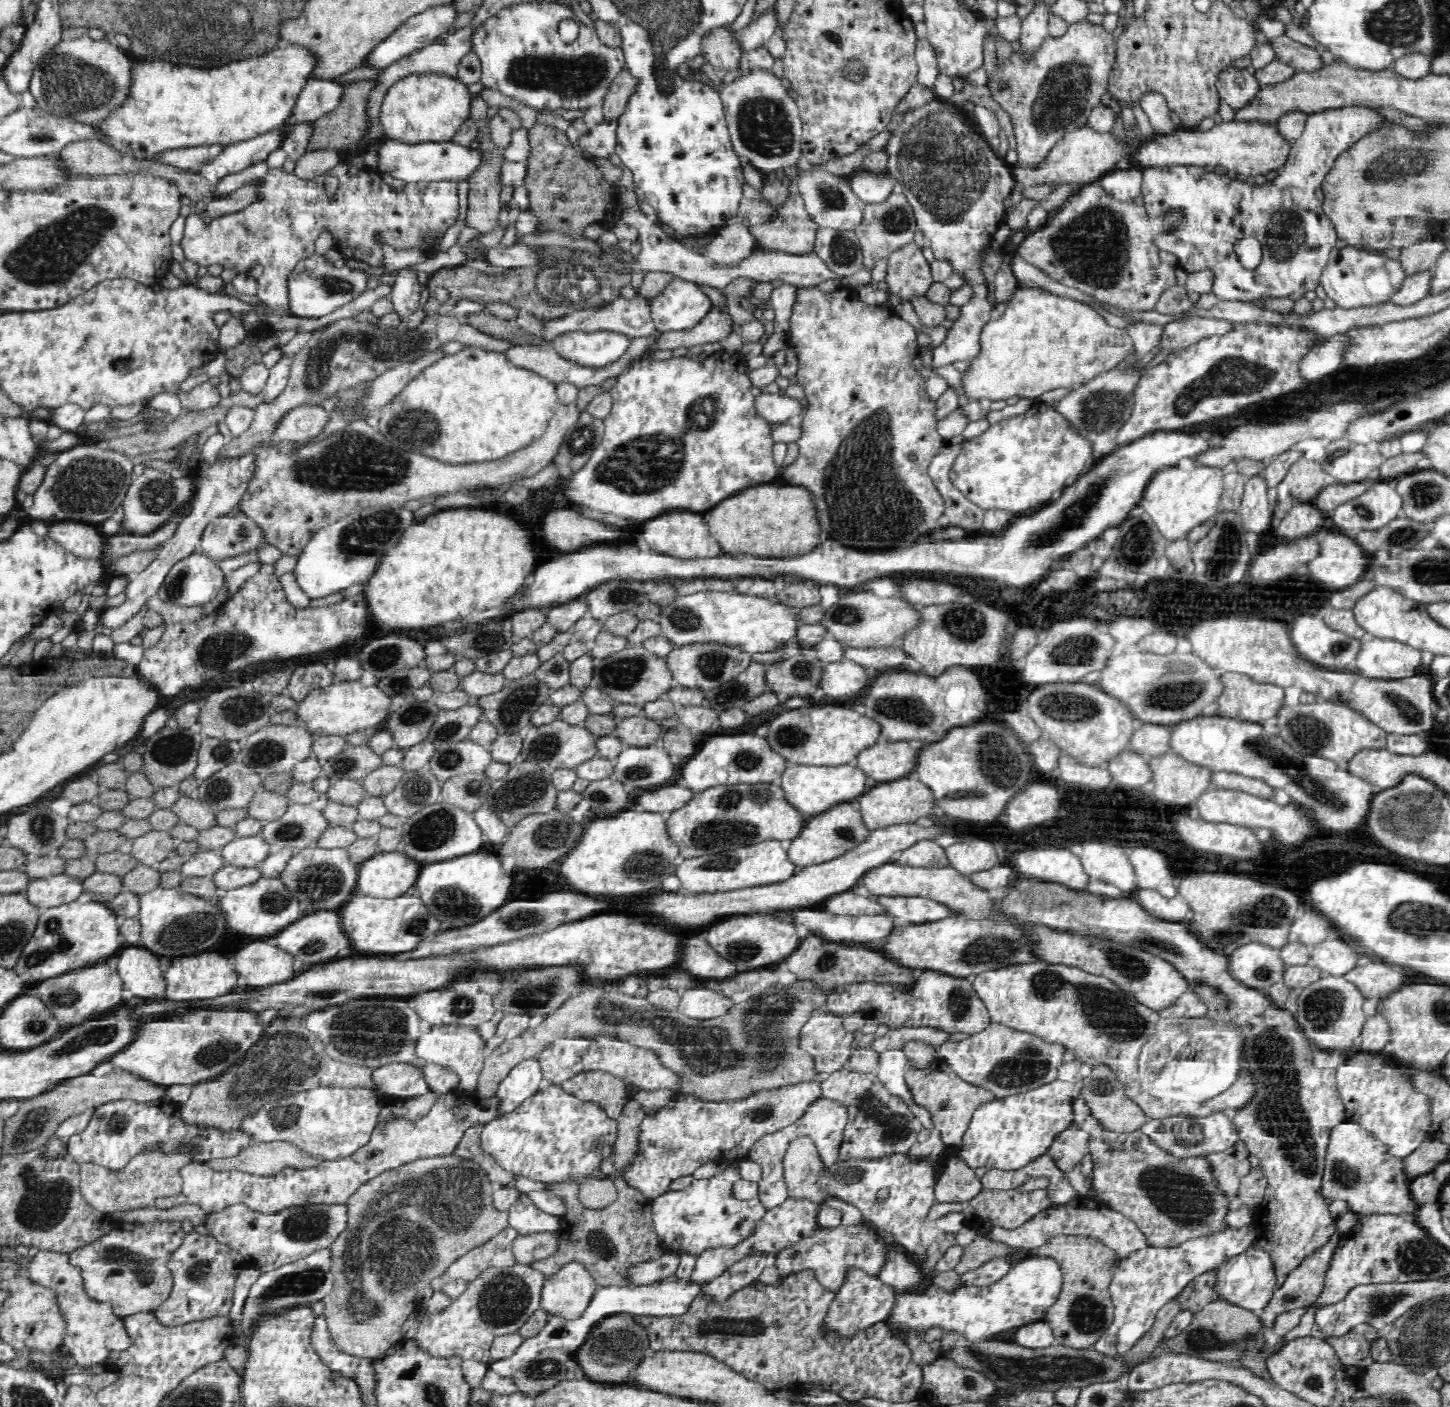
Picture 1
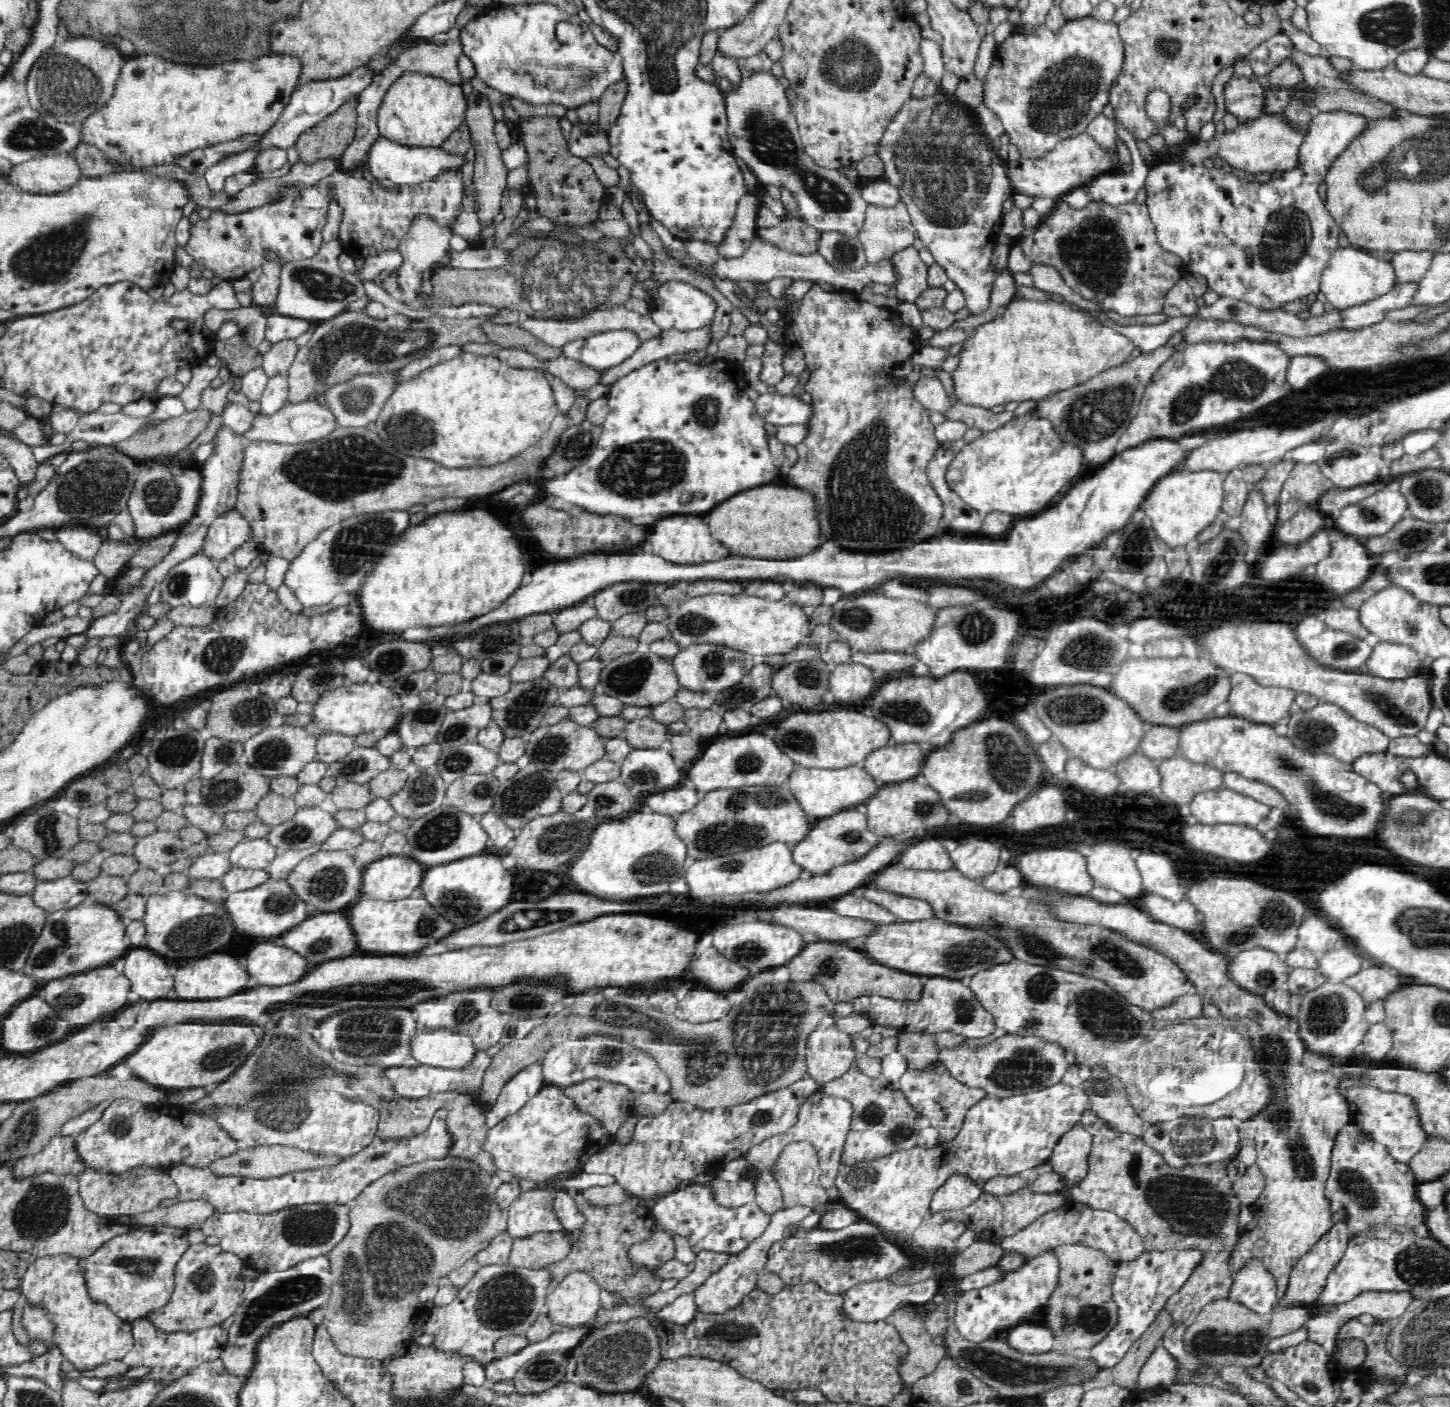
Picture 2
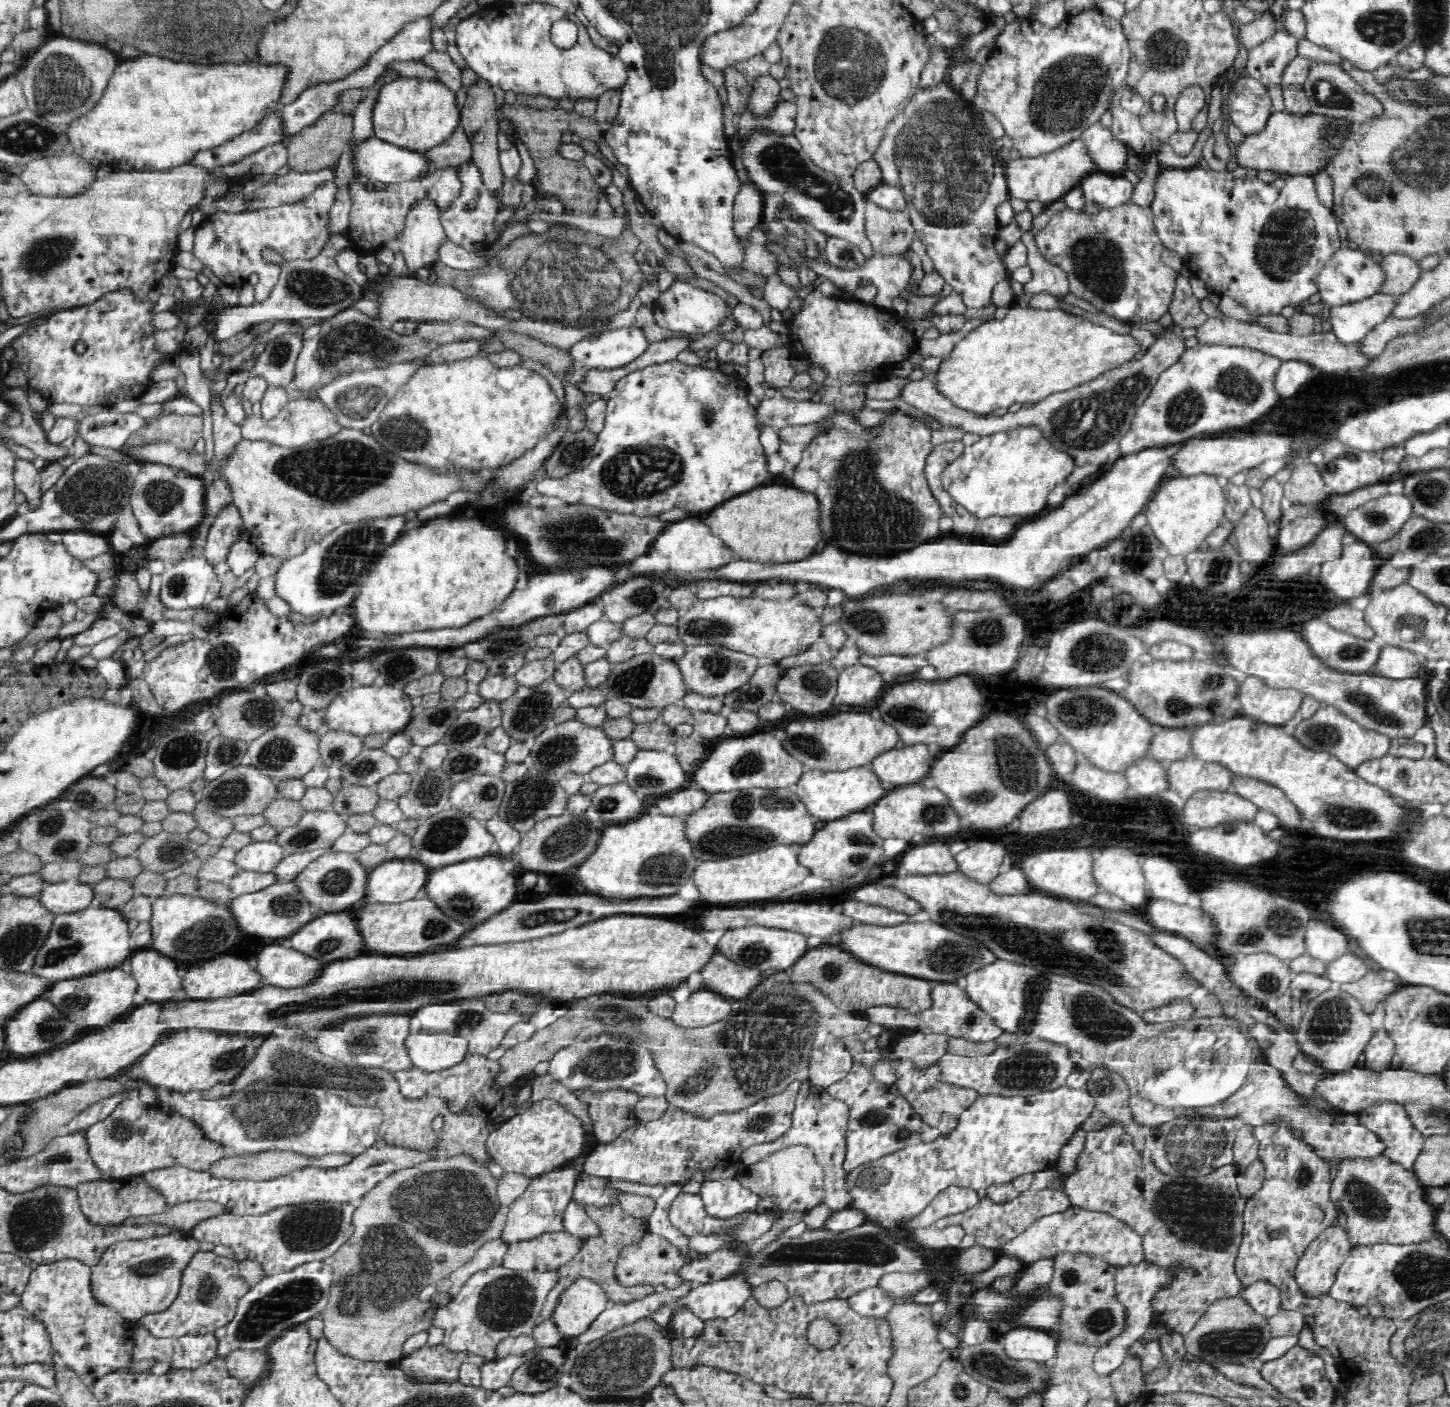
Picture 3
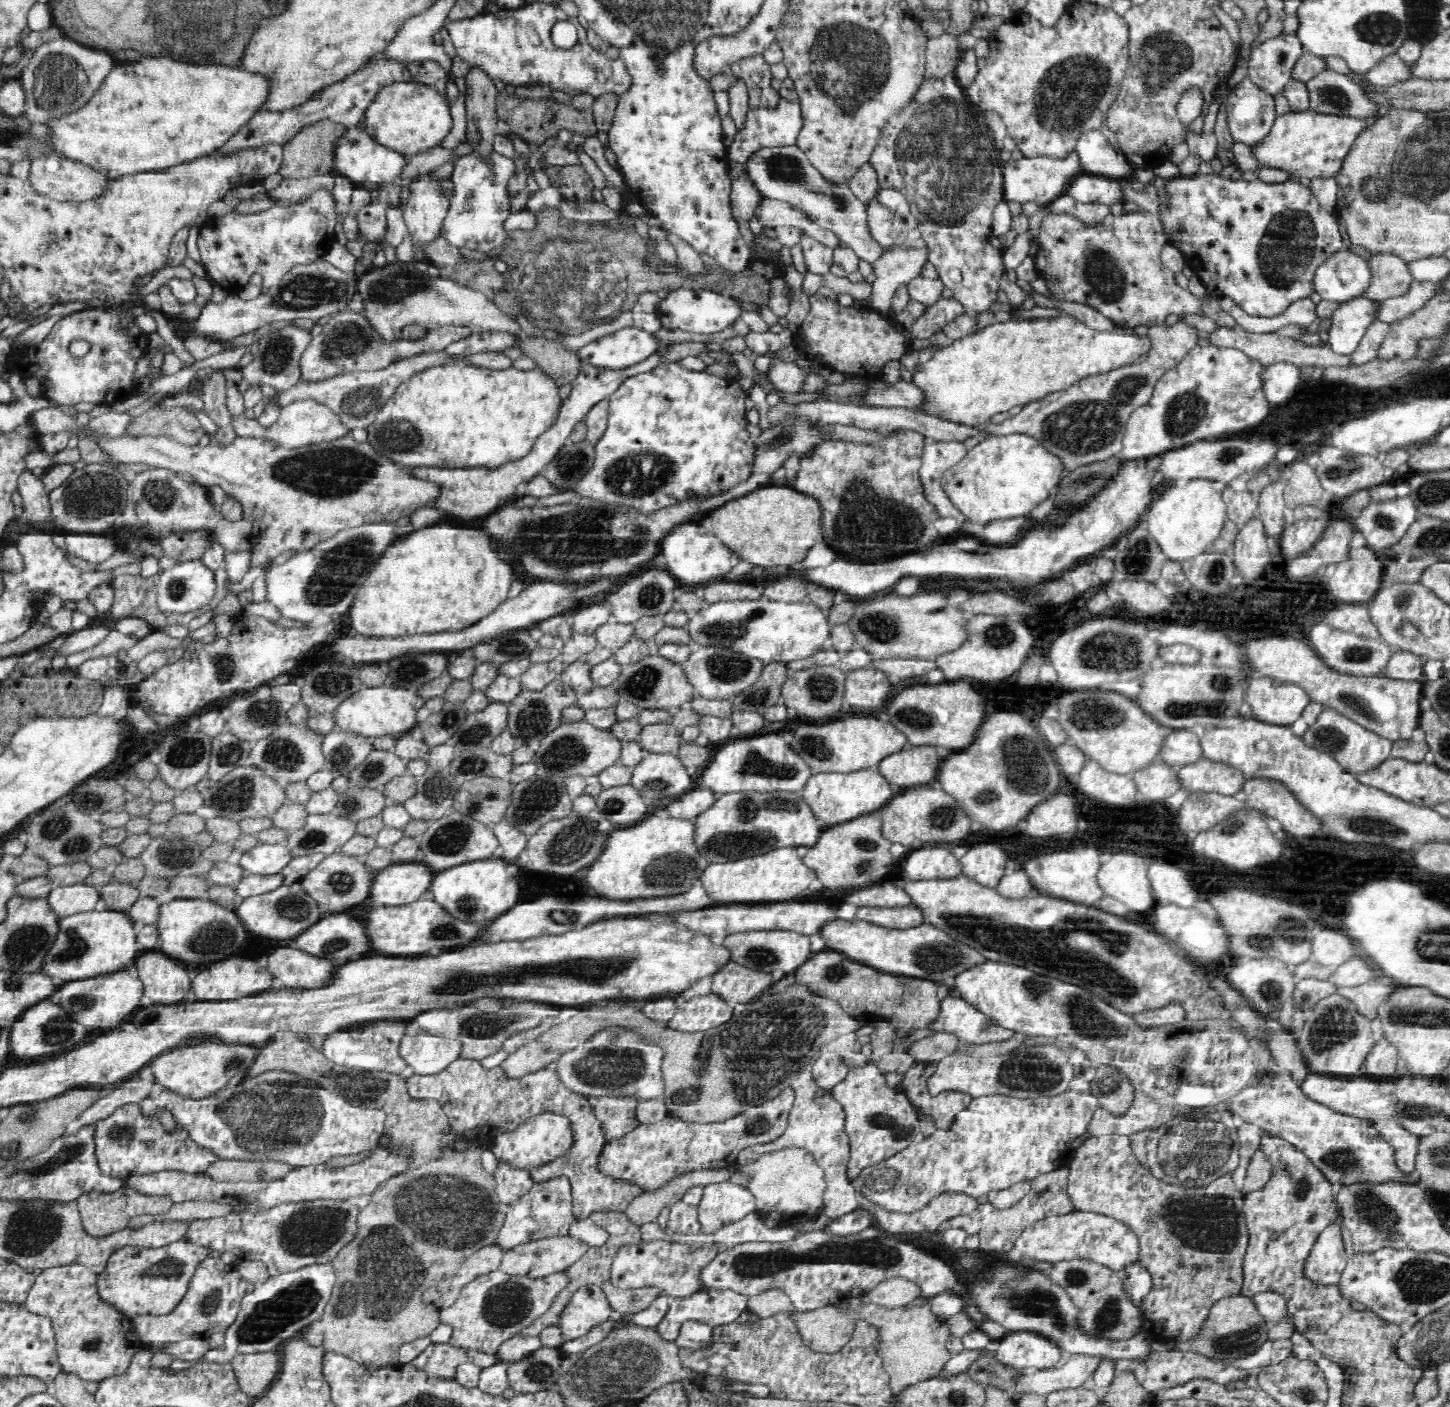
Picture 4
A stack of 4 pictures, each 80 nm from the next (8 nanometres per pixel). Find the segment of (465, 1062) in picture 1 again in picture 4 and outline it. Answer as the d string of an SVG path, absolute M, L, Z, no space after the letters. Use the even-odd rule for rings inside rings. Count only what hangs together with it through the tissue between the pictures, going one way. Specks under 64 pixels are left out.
M419 1031L413 1036L406 1035L400 1042L400 1055L406 1059L410 1071L416 1074L436 1074L458 1060L460 1054L462 1054L462 1041L460 1039L436 1036L428 1032Z

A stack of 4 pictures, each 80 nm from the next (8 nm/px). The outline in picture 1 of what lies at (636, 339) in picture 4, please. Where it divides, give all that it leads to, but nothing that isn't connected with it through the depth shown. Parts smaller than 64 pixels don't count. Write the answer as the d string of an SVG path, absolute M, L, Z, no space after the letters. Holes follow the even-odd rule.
M569 330L551 340L552 348L567 361L588 368L602 368L618 360L630 338L607 330Z

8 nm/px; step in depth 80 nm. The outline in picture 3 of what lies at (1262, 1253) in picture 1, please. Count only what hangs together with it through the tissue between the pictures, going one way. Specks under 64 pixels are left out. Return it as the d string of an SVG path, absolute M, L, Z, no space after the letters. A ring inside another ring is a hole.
M1254 1279L1242 1284L1237 1295L1247 1302L1247 1305L1267 1319L1281 1308L1281 1298L1278 1287L1266 1279Z

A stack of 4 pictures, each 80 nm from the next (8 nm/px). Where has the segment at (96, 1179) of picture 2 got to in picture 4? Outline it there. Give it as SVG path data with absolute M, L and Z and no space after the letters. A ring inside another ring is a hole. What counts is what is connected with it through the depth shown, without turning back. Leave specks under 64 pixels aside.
M127 1183L122 1188L113 1191L90 1189L79 1194L76 1199L82 1225L92 1235L105 1235L106 1233L116 1232L116 1230L122 1230L122 1228L128 1228L129 1221L136 1214L139 1216L162 1215L162 1210L158 1210L158 1206L154 1206L154 1202L160 1204L160 1200L156 1200L154 1195L147 1195L142 1191L138 1191L136 1187L132 1187Z

